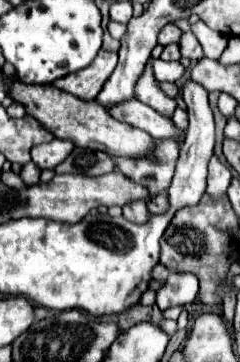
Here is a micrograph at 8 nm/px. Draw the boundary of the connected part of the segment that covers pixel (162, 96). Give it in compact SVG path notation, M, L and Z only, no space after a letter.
M153 60L147 62L143 74L139 76L139 80L137 80L137 84L135 84L135 98L137 98L139 102L151 106L151 108L157 110L159 114L171 118L173 112L175 112L175 108L177 108L177 102L175 102L173 98L169 98L169 96L161 90L159 80L157 80L155 74L153 74L151 62L153 62Z

